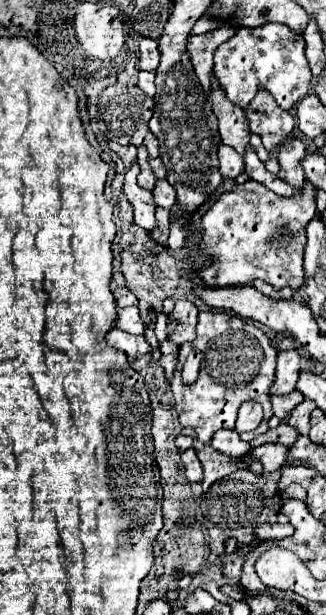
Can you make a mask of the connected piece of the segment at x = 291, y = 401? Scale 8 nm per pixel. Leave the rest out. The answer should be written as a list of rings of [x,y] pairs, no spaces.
[[[293,390],[291,394],[287,396],[271,396],[271,402],[273,402],[273,414],[277,414],[279,418],[287,418],[289,412],[301,404],[305,400],[305,396],[299,392],[299,390]]]

